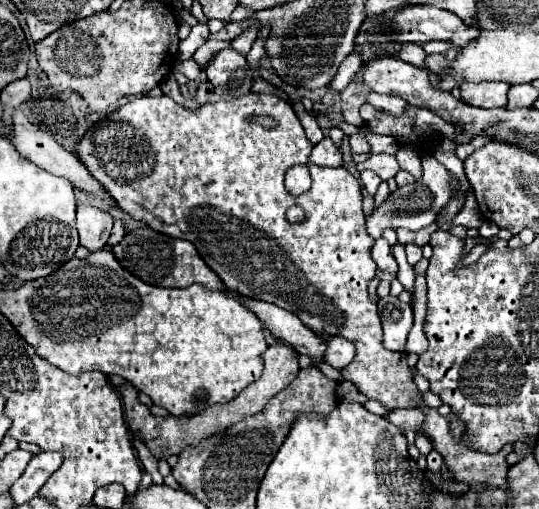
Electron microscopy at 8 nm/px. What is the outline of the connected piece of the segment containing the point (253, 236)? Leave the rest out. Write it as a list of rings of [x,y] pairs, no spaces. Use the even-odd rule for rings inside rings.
[[[248,93],[236,101],[206,103],[198,111],[184,109],[166,95],[142,95],[94,123],[76,145],[80,161],[92,177],[104,185],[122,211],[158,233],[194,243],[200,257],[224,281],[226,289],[248,299],[276,303],[278,307],[296,313],[296,317],[318,335],[340,335],[350,339],[356,345],[356,357],[342,369],[342,377],[352,381],[368,399],[376,399],[392,411],[410,407],[422,409],[426,413],[426,423],[418,433],[426,435],[434,443],[434,449],[450,465],[450,473],[456,481],[464,481],[468,485],[488,483],[494,487],[506,487],[506,455],[512,451],[512,445],[502,449],[500,455],[486,455],[472,451],[460,443],[460,439],[452,439],[448,419],[436,409],[422,405],[422,393],[414,385],[412,373],[406,365],[406,355],[386,351],[382,347],[380,315],[376,303],[368,299],[368,283],[374,279],[376,263],[370,257],[374,239],[370,239],[364,227],[366,219],[362,213],[360,183],[344,167],[322,169],[310,163],[310,151],[312,143],[306,139],[294,109],[276,95],[256,93]],[[248,115],[272,115],[278,121],[278,127],[264,129],[250,123],[246,119]],[[298,163],[308,163],[314,181],[308,193],[294,197],[284,187],[284,175]],[[292,205],[300,205],[306,211],[306,221],[286,221],[286,209]]]

